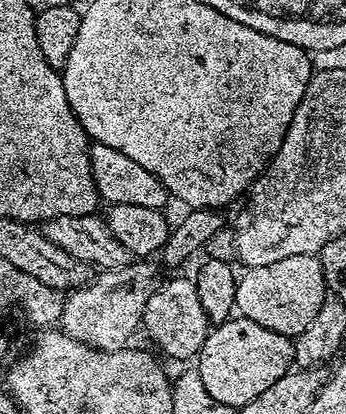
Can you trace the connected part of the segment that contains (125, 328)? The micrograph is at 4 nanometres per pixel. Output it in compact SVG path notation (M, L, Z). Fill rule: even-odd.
M131 260L124 268L103 270L91 277L85 286L69 291L60 319L65 334L97 350L124 350L131 345L130 337L139 333L144 304L160 285L159 263L154 260Z

